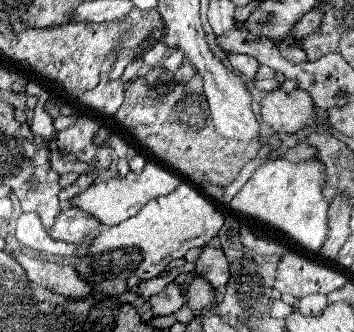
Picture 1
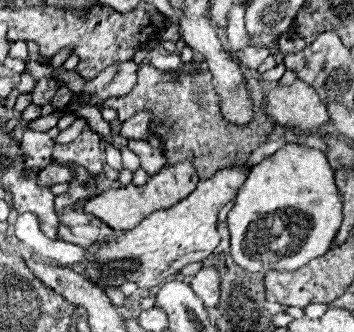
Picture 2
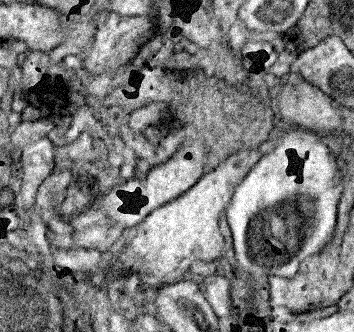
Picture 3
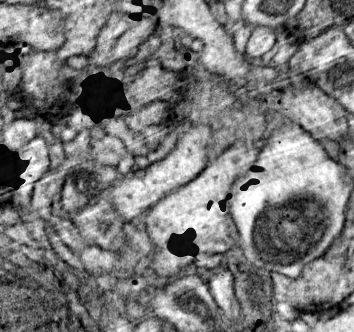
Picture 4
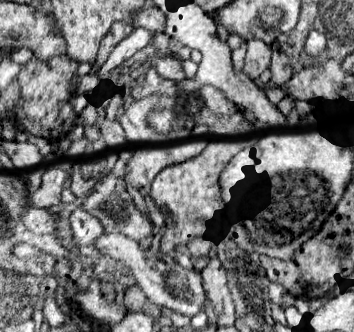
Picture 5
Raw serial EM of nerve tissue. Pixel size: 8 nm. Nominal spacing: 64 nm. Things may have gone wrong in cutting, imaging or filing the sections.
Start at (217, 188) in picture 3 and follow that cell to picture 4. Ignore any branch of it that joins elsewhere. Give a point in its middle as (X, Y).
(195, 221)

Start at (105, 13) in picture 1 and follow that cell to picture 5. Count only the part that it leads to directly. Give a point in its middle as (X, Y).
(152, 19)

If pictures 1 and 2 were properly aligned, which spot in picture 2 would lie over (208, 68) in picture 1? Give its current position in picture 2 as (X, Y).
(218, 64)

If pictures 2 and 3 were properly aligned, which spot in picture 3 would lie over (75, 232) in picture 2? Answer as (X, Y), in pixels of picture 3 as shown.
(80, 236)

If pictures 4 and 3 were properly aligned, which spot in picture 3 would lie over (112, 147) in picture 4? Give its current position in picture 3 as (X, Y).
(113, 147)

